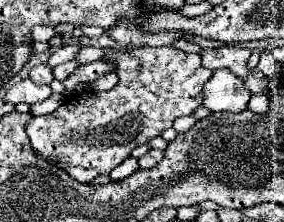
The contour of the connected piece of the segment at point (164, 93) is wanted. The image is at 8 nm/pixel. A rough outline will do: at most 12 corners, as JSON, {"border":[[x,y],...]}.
{"border":[[173,46],[109,48],[119,84],[25,126],[89,184],[203,104],[213,74]]}

